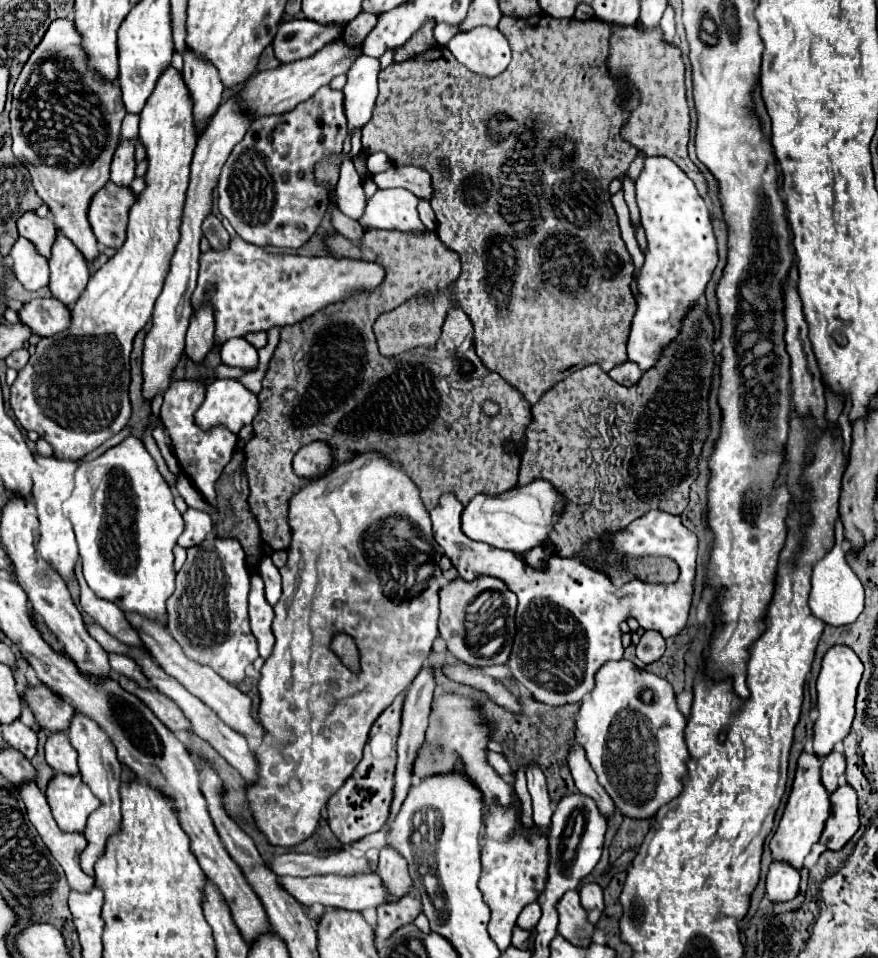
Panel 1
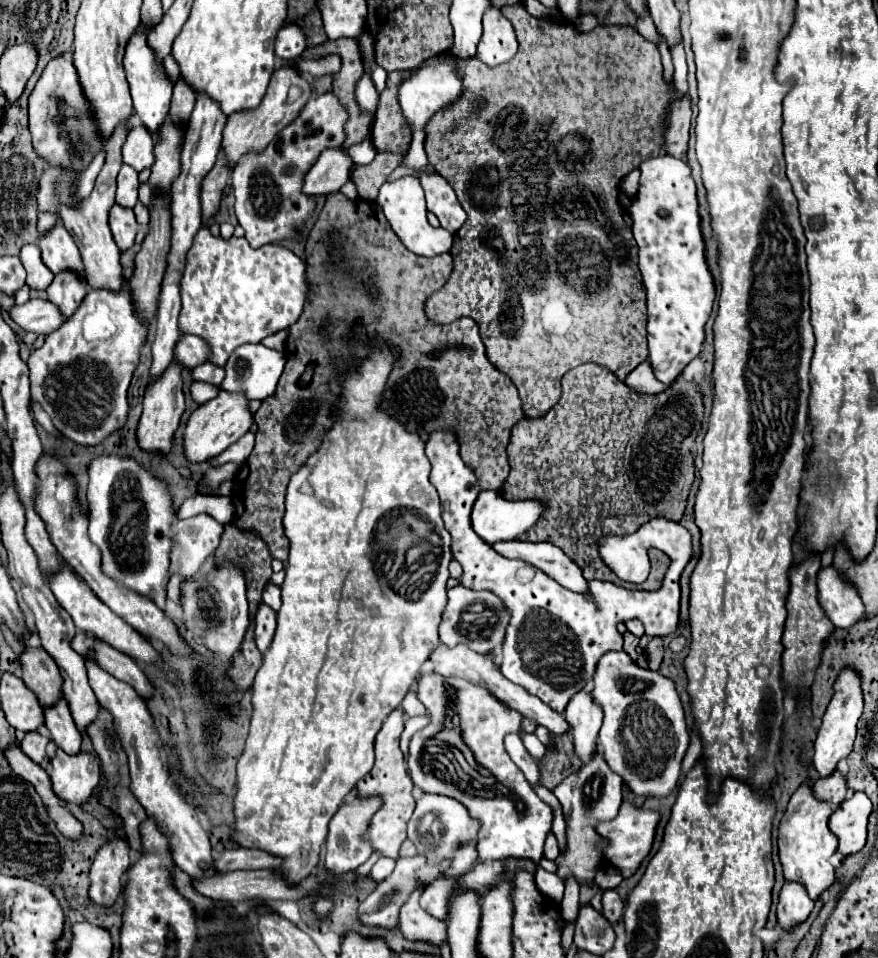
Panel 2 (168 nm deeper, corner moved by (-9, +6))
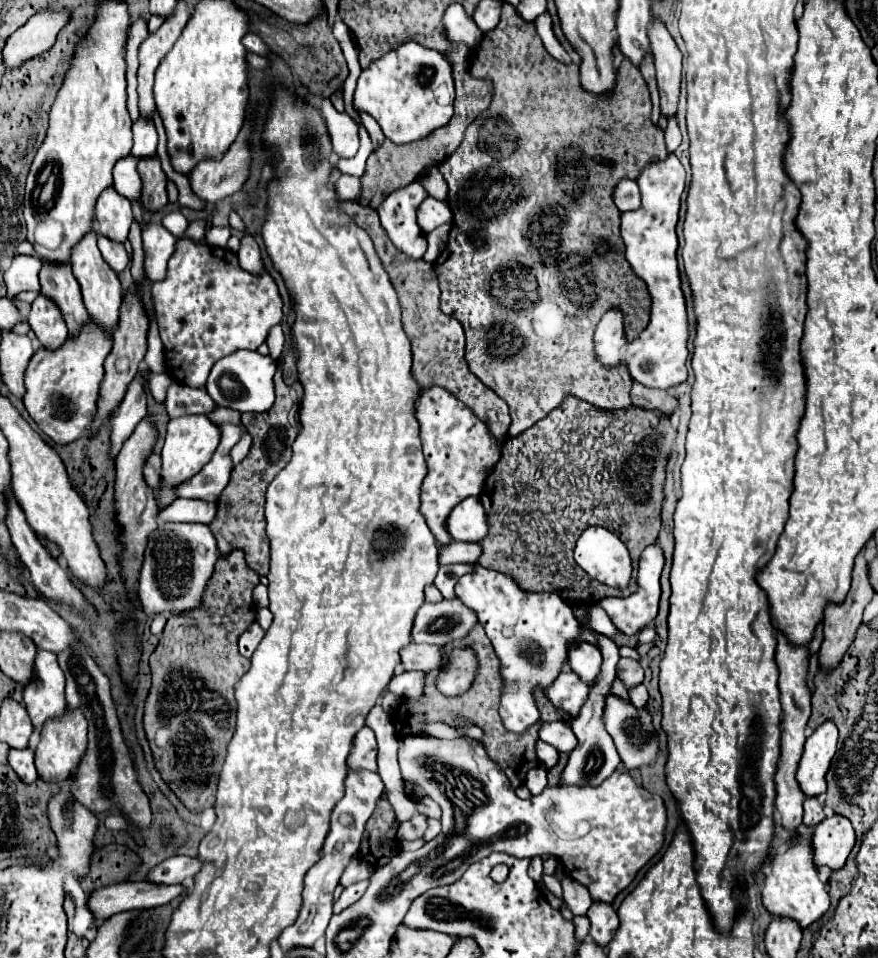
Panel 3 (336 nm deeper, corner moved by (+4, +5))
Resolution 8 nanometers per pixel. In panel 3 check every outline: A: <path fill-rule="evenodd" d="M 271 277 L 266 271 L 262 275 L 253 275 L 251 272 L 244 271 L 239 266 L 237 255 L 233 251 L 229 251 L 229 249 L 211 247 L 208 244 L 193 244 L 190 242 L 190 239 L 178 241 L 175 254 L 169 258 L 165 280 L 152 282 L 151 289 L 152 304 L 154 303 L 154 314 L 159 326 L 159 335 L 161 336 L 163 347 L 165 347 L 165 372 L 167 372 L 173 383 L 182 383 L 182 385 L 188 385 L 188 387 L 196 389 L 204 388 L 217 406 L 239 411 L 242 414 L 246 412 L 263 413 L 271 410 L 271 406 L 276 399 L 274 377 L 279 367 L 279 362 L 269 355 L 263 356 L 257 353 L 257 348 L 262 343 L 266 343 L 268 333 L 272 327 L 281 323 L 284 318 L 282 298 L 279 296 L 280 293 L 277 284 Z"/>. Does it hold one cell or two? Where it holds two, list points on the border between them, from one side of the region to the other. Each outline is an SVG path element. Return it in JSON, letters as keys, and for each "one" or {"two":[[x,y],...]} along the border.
{"A":{"two":[[256,351],[240,349],[222,356],[211,367],[204,387]]}}

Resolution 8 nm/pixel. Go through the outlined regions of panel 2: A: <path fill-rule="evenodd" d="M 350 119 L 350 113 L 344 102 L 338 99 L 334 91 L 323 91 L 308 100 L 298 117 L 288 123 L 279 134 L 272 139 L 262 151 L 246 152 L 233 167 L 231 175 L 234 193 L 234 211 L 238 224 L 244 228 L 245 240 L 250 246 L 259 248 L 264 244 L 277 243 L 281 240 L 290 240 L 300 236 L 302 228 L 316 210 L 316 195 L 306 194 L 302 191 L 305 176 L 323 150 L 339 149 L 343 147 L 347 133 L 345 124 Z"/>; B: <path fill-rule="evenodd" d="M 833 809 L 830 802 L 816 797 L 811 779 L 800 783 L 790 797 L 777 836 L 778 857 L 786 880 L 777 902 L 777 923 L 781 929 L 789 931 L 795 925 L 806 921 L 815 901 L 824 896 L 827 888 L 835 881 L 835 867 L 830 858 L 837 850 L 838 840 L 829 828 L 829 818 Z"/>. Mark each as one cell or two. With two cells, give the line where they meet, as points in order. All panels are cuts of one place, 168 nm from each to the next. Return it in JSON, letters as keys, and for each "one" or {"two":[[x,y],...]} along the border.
{"A":"one","B":{"two":[[786,881],[788,879],[799,881],[814,901]]}}

